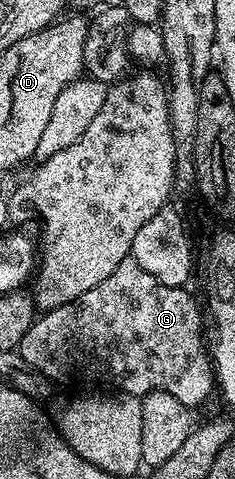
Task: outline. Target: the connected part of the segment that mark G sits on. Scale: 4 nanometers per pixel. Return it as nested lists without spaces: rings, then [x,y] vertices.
[[[131,258],[124,260],[119,262],[119,266],[115,266],[115,270],[111,270],[110,276],[103,278],[103,282],[99,282],[99,286],[91,286],[91,290],[87,290],[87,294],[83,294],[70,304],[42,311],[34,319],[33,325],[27,330],[27,334],[23,334],[19,345],[19,353],[32,368],[57,384],[58,382],[61,384],[97,384],[100,380],[110,380],[117,387],[114,389],[120,390],[124,395],[143,397],[149,392],[166,392],[167,394],[175,394],[175,398],[179,398],[179,402],[184,404],[186,408],[196,409],[196,404],[203,403],[212,394],[213,388],[215,392],[215,367],[210,353],[207,351],[207,344],[201,341],[201,308],[197,305],[196,298],[189,291],[188,287],[163,286],[163,282],[159,282],[159,278],[147,274],[147,270],[143,270],[143,266],[139,266],[139,262],[135,262]]]

